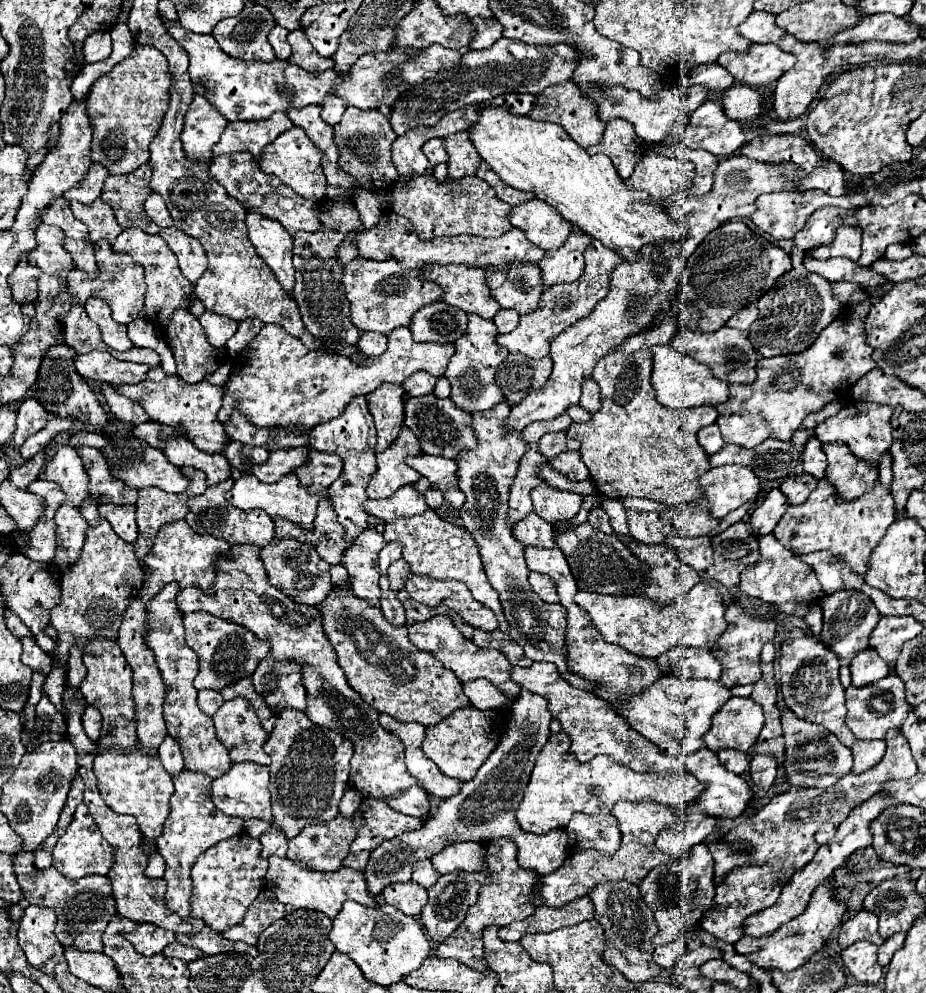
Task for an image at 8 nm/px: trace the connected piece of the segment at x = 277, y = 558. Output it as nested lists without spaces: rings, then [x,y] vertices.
[[[278,540],[262,548],[260,558],[264,562],[270,584],[278,588],[282,594],[286,594],[288,598],[292,598],[294,602],[306,606],[318,606],[328,598],[328,592],[332,590],[330,572],[328,572],[330,564],[318,556],[316,548],[308,544],[300,544],[298,540]]]

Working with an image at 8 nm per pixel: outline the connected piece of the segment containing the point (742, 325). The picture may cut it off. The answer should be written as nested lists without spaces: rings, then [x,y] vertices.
[[[748,304],[748,306],[742,308],[740,312],[736,312],[736,314],[726,322],[726,326],[728,326],[728,328],[736,328],[736,330],[748,330],[750,324],[756,320],[756,314],[758,314],[756,304]]]

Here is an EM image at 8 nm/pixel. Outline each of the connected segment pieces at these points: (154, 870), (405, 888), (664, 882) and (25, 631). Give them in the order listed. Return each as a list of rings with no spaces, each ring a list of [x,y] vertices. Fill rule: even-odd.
[[[155,852],[150,856],[148,865],[144,871],[148,878],[162,878],[165,872],[165,860]]]
[[[404,882],[404,884],[390,884],[384,888],[382,898],[386,904],[396,906],[400,912],[408,916],[418,916],[428,902],[426,890],[416,882]]]
[[[696,844],[696,848],[692,848],[690,864],[680,860],[660,864],[654,870],[650,870],[648,876],[638,884],[640,896],[644,898],[646,906],[654,912],[654,918],[658,924],[658,932],[652,938],[654,946],[670,944],[674,938],[688,932],[688,928],[692,928],[704,916],[704,912],[710,908],[714,898],[712,872],[714,872],[712,854],[708,852],[706,844]]]
[[[8,612],[8,630],[16,636],[16,638],[32,638],[30,628],[26,628],[26,624],[12,612]]]

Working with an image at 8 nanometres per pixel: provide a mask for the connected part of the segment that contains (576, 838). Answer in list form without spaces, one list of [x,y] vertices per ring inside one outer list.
[[[576,812],[566,826],[572,852],[594,848],[604,854],[614,854],[620,848],[622,832],[612,814],[582,814]]]

